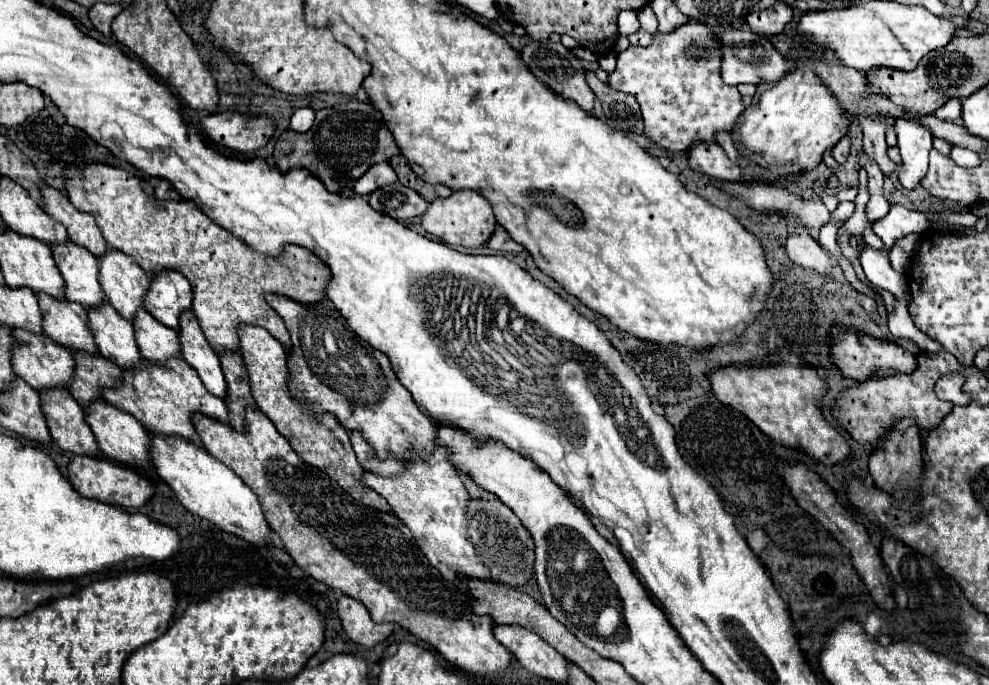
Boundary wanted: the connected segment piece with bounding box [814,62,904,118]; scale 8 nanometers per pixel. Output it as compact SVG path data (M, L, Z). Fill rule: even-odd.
M818 62L814 66L816 76L826 80L826 86L832 90L840 106L848 110L848 114L880 114L880 116L902 116L904 110L894 106L884 96L870 96L868 84L862 72L846 68L846 66L832 66L826 62Z

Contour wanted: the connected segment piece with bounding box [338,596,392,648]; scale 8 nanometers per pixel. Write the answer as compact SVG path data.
M340 596L338 618L348 638L354 640L356 644L362 644L364 648L372 648L392 634L390 622L382 622L382 624L372 622L366 606L350 596Z

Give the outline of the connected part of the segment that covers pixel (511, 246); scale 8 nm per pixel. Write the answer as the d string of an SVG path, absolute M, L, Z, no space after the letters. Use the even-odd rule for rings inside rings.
M502 226L496 228L496 232L494 232L494 236L490 238L488 246L490 246L492 250L506 250L506 252L520 252L518 248L522 248L522 246L518 246L518 244L508 236L508 232L506 232Z

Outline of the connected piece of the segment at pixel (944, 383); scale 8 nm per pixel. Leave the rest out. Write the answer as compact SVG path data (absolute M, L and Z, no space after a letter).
M950 372L950 374L944 374L938 384L936 384L936 396L940 400L948 400L952 402L954 406L966 406L972 402L972 396L962 390L964 386L964 374L962 372Z

